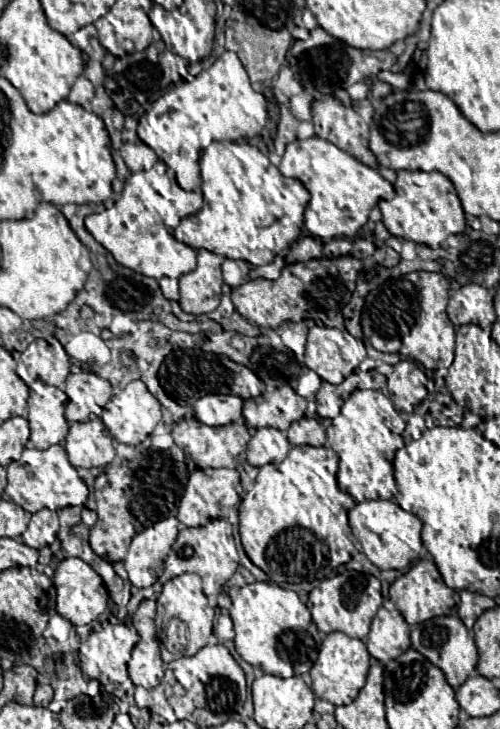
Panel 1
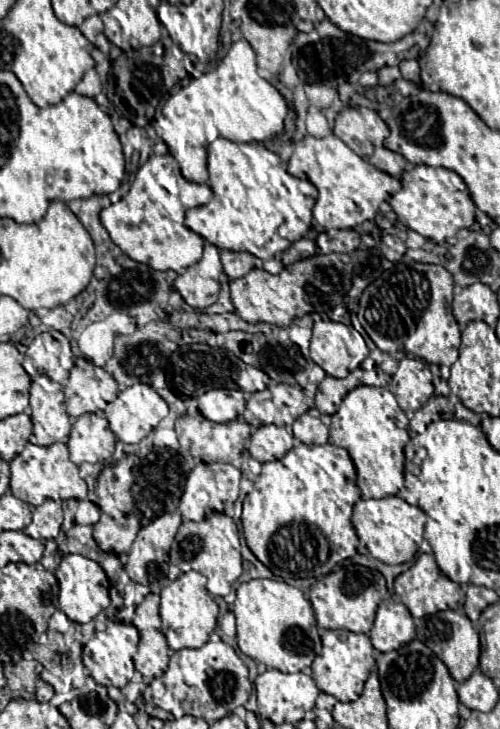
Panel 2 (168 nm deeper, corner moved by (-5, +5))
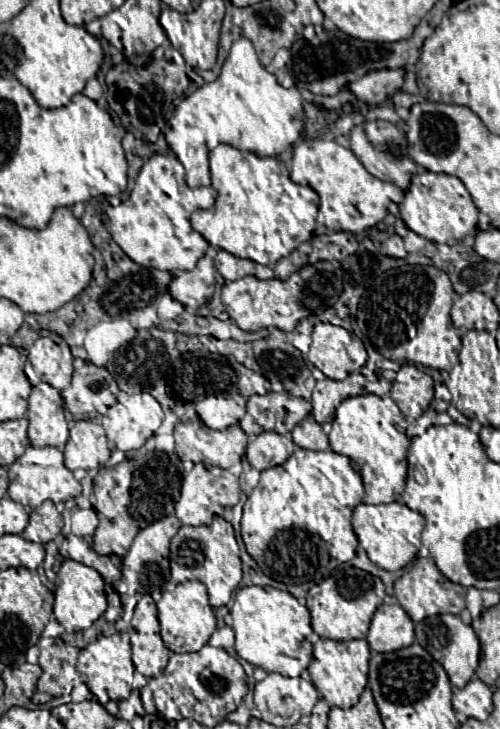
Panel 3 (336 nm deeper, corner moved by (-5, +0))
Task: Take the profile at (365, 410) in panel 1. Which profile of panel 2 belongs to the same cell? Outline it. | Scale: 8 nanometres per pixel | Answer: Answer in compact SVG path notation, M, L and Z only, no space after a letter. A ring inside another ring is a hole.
M358 386L342 400L342 406L332 416L330 440L332 444L348 450L356 466L356 484L362 492L362 498L394 496L404 486L402 456L409 438L406 436L408 425L408 417L398 406L394 394L387 388Z

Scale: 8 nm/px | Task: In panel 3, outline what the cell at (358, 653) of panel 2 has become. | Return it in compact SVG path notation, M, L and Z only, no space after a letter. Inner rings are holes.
M318 639L312 651L314 659L308 665L308 673L312 677L314 687L332 707L350 709L358 703L360 693L368 683L369 661L371 651L366 639L352 639L352 641L332 641L332 639Z

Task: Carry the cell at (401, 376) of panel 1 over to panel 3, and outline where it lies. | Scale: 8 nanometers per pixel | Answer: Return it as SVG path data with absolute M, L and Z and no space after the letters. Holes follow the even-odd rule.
M406 363L400 367L398 377L392 383L390 397L406 419L416 419L428 409L430 401L434 399L434 381L416 365Z

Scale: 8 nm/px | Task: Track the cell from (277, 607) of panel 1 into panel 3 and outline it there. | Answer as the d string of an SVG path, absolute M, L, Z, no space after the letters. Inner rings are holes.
M242 587L232 605L232 629L236 633L236 653L244 661L264 669L276 671L284 677L298 677L312 661L312 627L310 613L288 591L274 587Z

